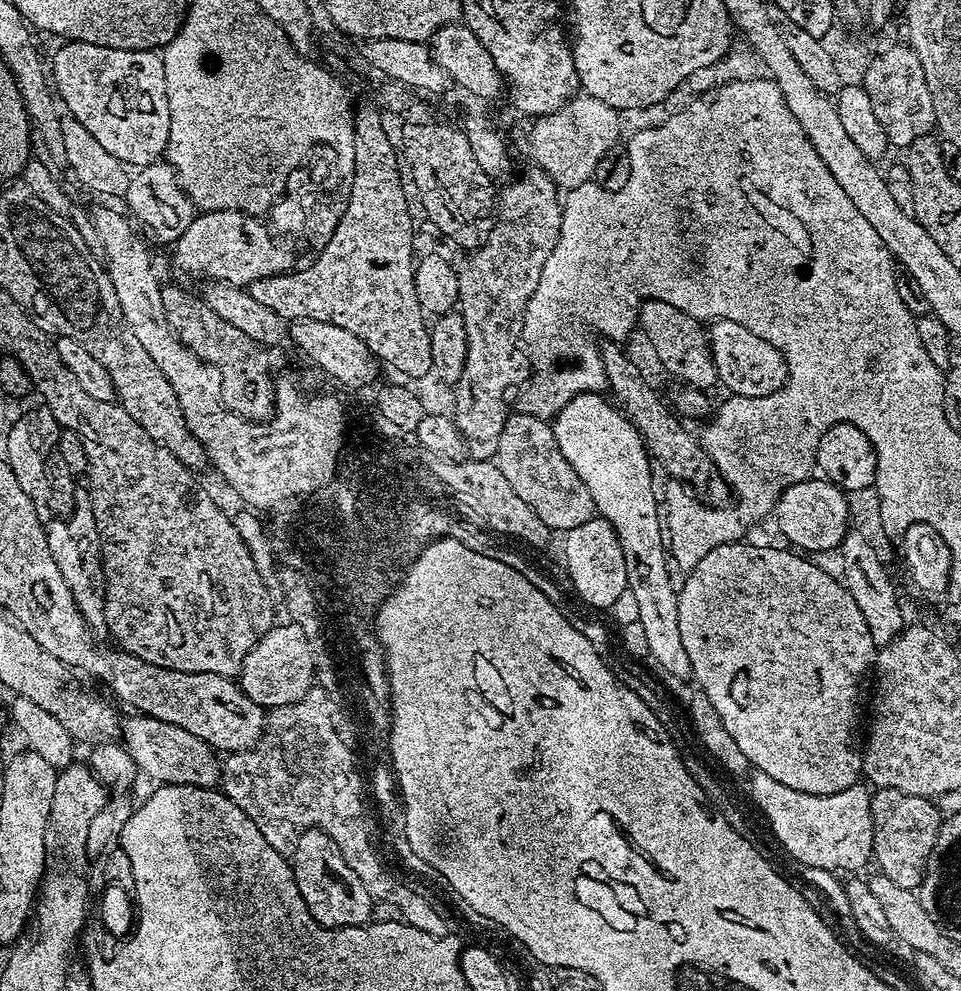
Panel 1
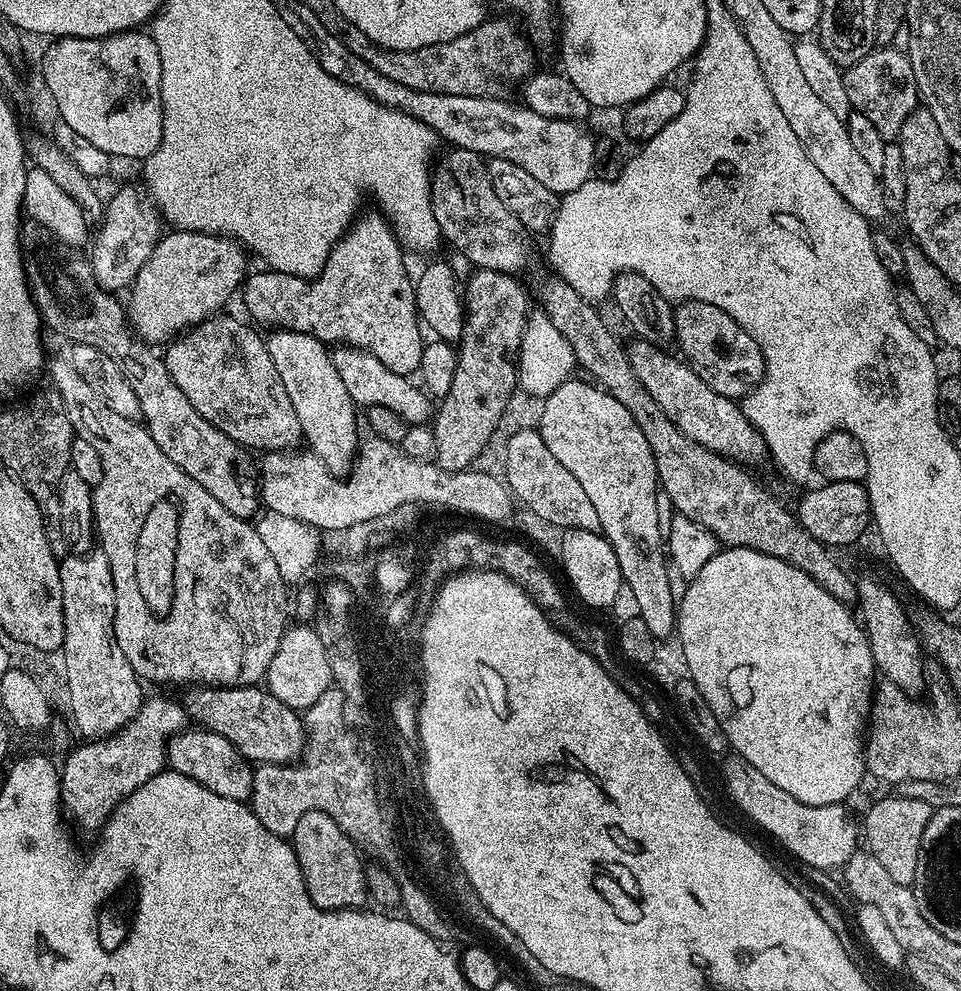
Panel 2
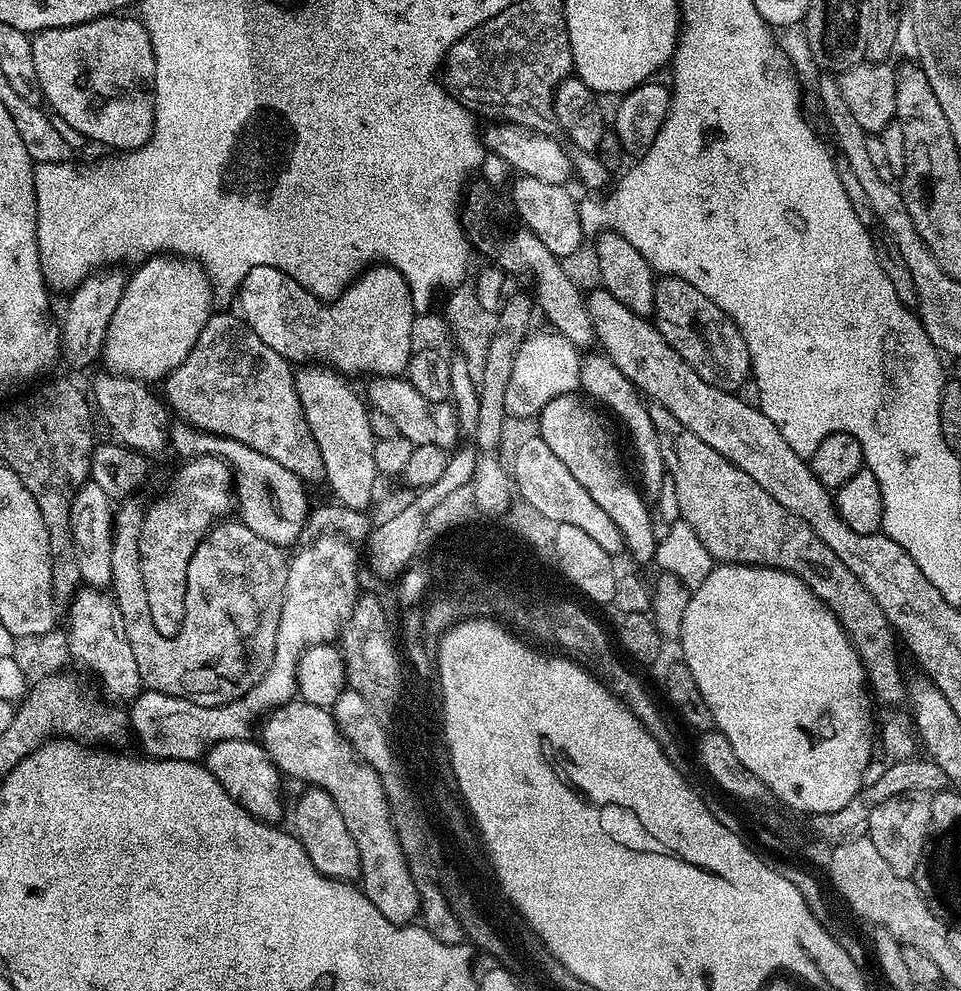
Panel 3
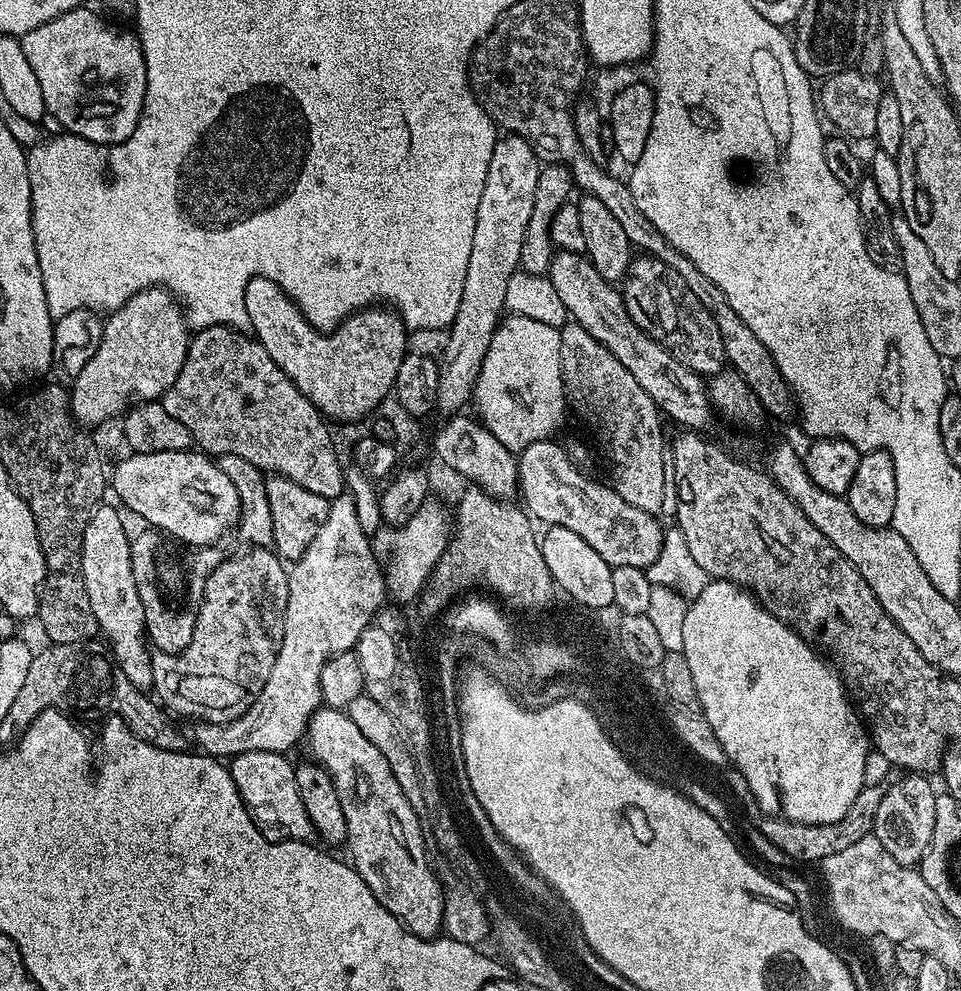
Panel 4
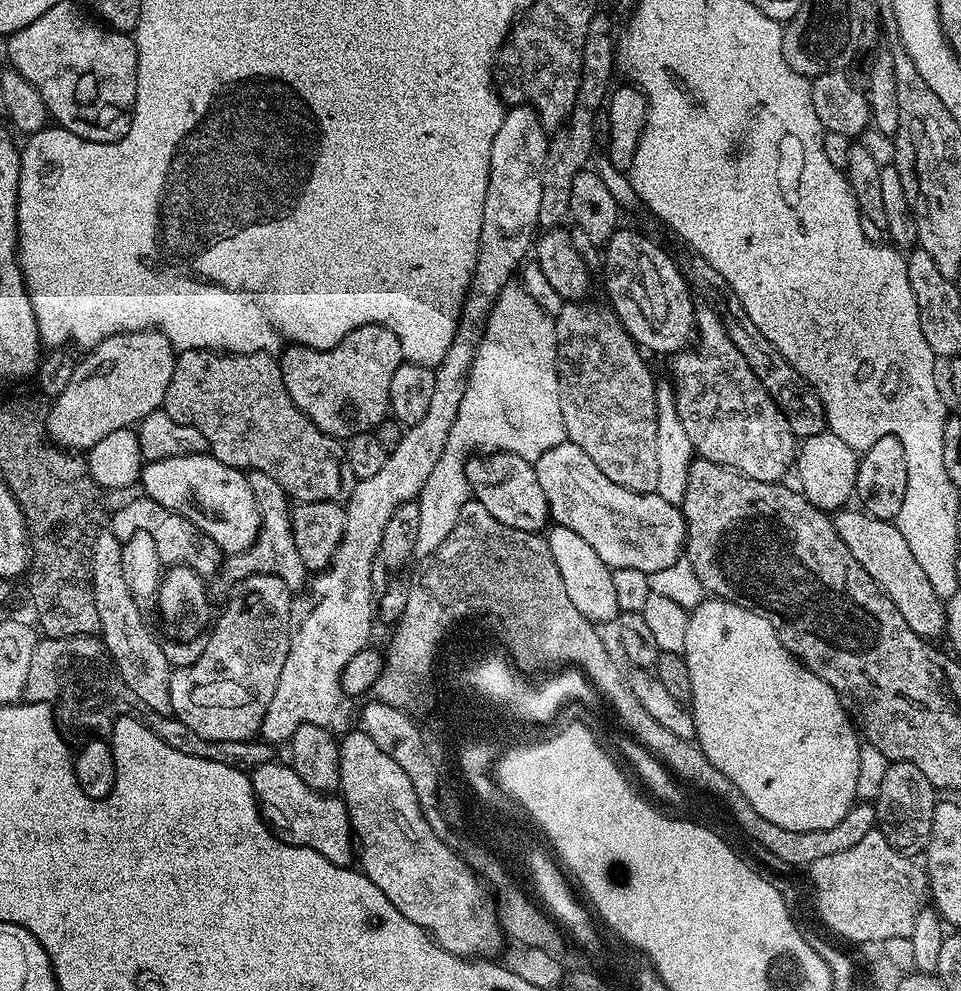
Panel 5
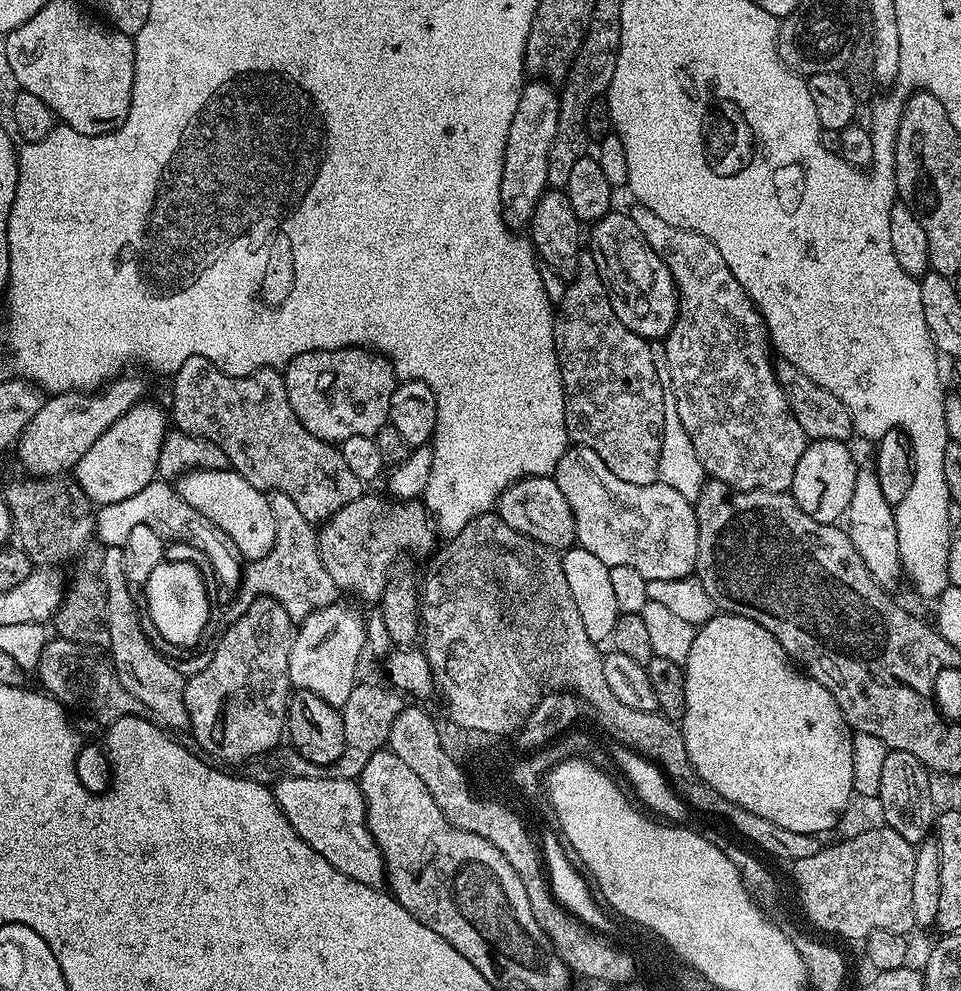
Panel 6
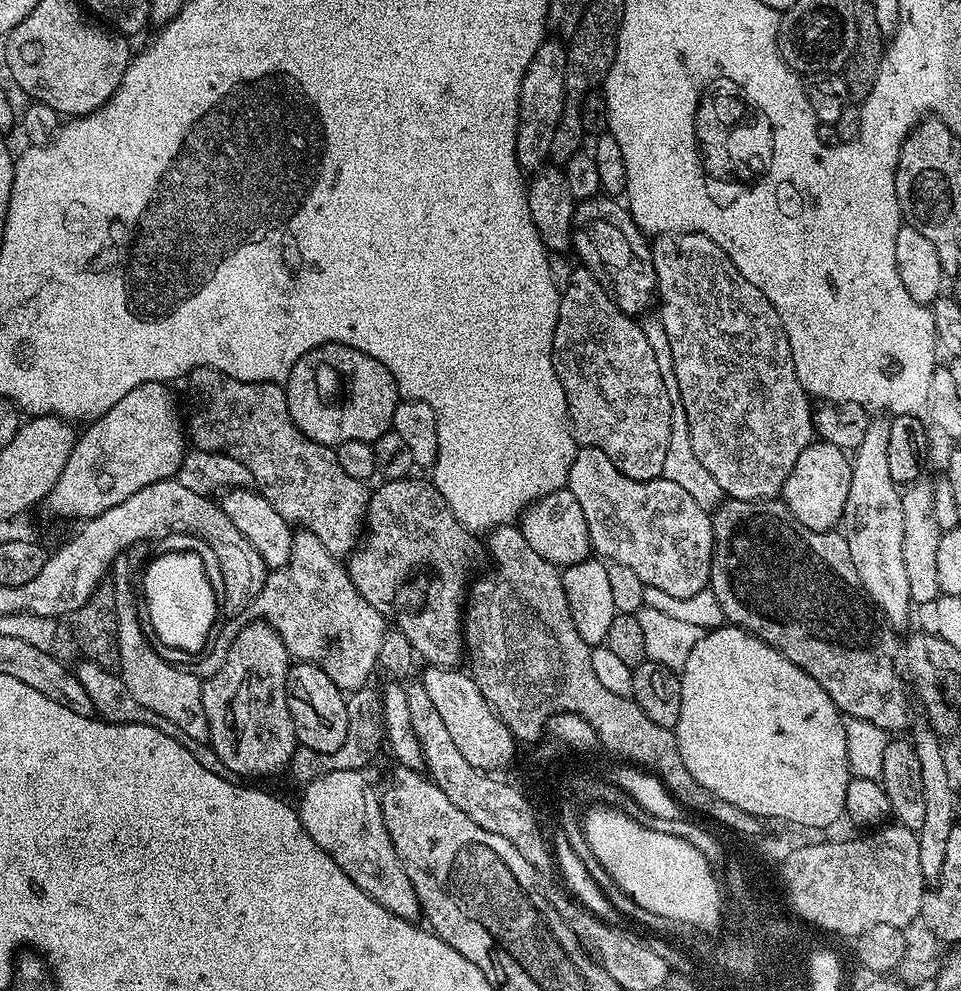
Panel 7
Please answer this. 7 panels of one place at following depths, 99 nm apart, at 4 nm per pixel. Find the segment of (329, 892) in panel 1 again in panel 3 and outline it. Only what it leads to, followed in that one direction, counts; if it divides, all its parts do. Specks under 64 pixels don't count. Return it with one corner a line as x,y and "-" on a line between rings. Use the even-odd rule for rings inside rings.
305,788
308,789
297,798
296,809
292,812
291,827
296,839
302,842
310,862
314,862
314,866
323,876
332,880
355,881
360,875
360,855
350,830
346,830
342,813
338,811
338,802
334,802
334,798
330,798
324,788

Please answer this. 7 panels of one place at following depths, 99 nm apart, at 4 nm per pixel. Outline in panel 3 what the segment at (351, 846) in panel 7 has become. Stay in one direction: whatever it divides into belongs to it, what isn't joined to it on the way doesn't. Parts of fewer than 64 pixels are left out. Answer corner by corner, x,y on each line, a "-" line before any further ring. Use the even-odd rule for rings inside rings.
255,739
227,740
218,742
208,749
202,763
205,768
218,778
222,790
234,798
256,820
263,820
272,826
280,816
280,780
281,773
277,772
274,762
266,754
263,744

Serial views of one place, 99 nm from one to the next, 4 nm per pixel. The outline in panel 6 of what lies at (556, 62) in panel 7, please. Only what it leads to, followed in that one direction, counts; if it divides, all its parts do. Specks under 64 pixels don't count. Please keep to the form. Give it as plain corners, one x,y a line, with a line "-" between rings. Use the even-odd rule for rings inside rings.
536,78
525,83
518,98
518,110
514,110
514,122
510,122
510,134
506,138
506,152
502,166
502,190
500,207
504,209
504,222
513,230
529,223
549,187
546,166
550,158
550,146
558,130
560,97
551,83

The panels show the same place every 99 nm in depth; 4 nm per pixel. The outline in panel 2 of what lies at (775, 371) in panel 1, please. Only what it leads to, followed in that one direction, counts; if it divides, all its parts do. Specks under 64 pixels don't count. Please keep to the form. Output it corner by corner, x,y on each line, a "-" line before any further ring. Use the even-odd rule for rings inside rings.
686,300
675,305
676,339
683,359
719,396
729,396
734,401
749,396
762,382
764,359
762,350
726,310
710,306
710,302

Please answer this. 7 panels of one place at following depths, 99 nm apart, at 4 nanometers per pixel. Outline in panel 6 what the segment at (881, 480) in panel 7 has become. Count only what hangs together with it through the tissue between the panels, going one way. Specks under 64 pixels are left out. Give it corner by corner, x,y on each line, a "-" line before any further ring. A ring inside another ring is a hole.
857,467
854,498
850,498
850,506
846,513
846,531
850,542
854,542
854,550
858,550
862,562
866,562
866,570
870,570
874,582
878,582
883,588
895,589
900,576
902,580
896,513
894,505
882,494
875,467

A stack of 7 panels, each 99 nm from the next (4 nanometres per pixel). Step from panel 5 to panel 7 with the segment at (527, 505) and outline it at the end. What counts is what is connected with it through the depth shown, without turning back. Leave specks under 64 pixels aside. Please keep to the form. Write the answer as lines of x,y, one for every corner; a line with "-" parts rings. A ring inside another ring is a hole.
566,486
529,505
521,515
520,529
526,542
542,558
559,568
577,564
593,555
586,514
582,514
578,498
574,498
574,494

